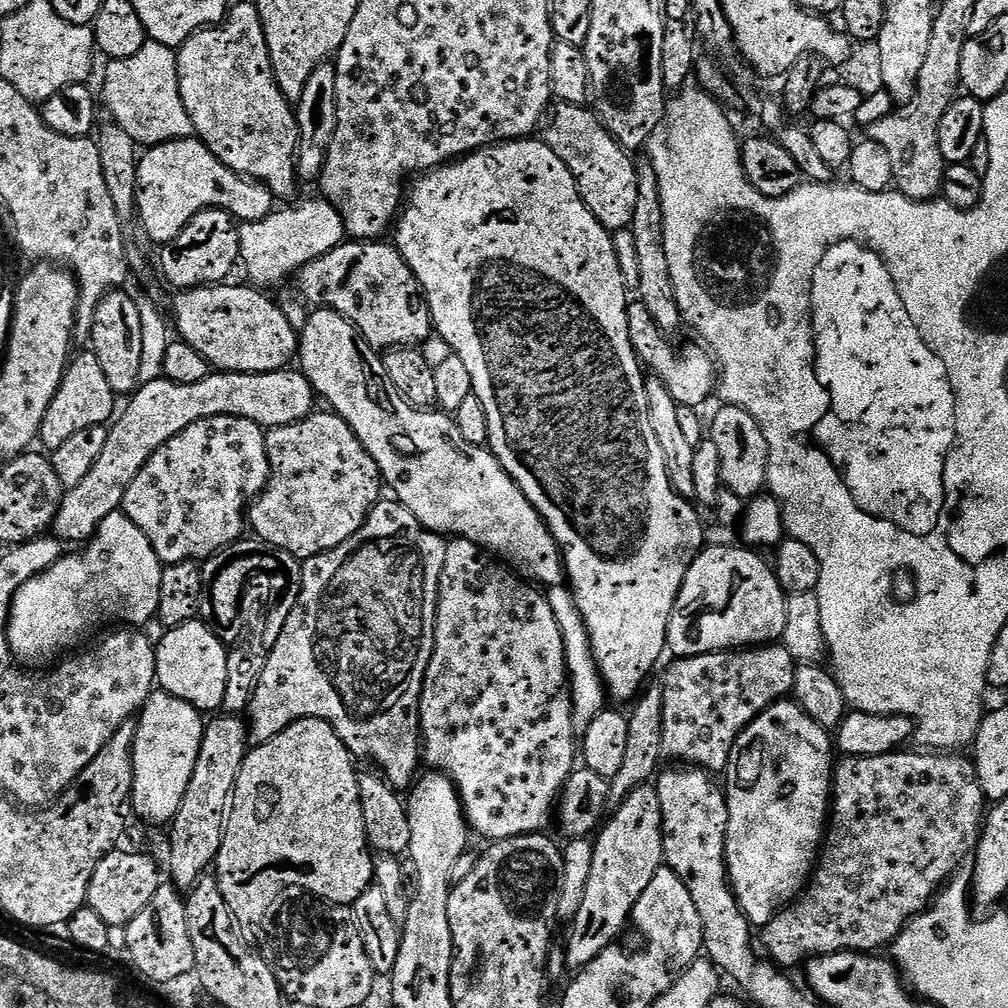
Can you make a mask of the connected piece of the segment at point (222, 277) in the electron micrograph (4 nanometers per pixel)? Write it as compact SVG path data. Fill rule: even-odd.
M208 208L200 212L186 225L182 234L159 249L160 268L164 276L176 287L187 290L201 286L223 284L241 259L239 250L239 227L232 213L221 208Z

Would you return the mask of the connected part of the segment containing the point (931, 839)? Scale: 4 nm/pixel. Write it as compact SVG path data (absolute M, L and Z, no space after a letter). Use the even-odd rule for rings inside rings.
M897 750L884 753L878 757L844 756L835 765L834 779L832 781L832 799L830 801L830 819L826 825L826 835L822 841L822 851L818 857L818 863L802 893L793 900L787 908L780 909L766 926L759 929L758 944L763 955L771 960L781 970L792 970L800 959L828 956L831 952L863 952L875 953L889 947L901 932L908 927L909 920L916 919L936 899L938 893L957 875L956 867L964 859L971 857L976 850L976 844L980 840L982 825L986 815L986 797L978 780L975 763L968 760L964 754L949 754L944 752L906 752Z

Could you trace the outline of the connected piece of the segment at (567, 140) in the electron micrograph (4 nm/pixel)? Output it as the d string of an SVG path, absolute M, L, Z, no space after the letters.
M565 103L559 107L555 109L556 117L554 112L543 129L544 143L566 162L582 202L586 202L590 214L594 214L604 228L613 234L631 229L634 210L638 206L636 160L610 135L606 126L602 126L600 117L591 107Z

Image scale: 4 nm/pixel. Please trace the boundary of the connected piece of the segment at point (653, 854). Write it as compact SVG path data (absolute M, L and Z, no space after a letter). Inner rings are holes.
M646 783L638 790L634 790L603 821L602 827L595 833L594 862L590 866L590 878L586 882L586 894L582 894L582 906L578 906L578 914L570 921L572 928L568 932L568 948L563 949L564 962L569 969L579 970L585 968L602 950L617 943L621 938L620 931L632 919L632 911L642 898L642 890L650 886L654 874L664 864L664 835L662 834L662 802L658 802L658 794L651 783Z

